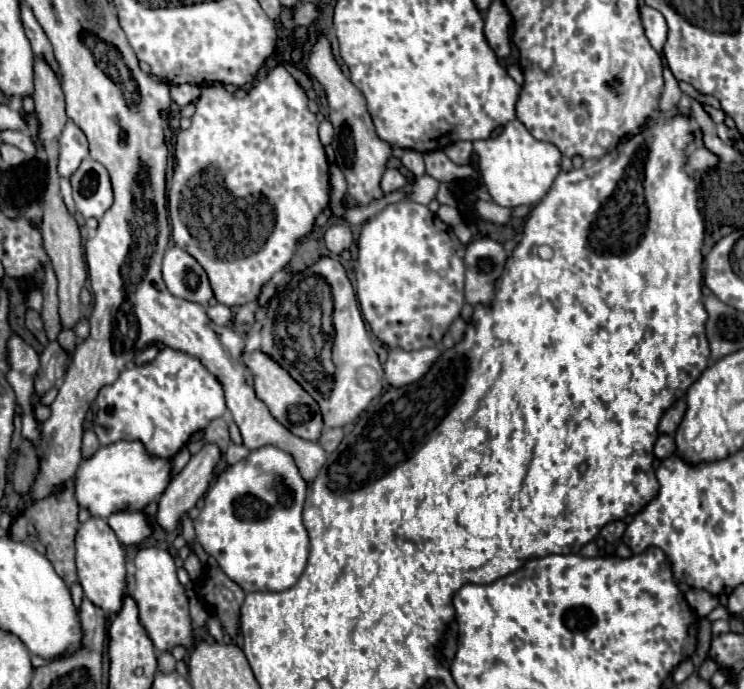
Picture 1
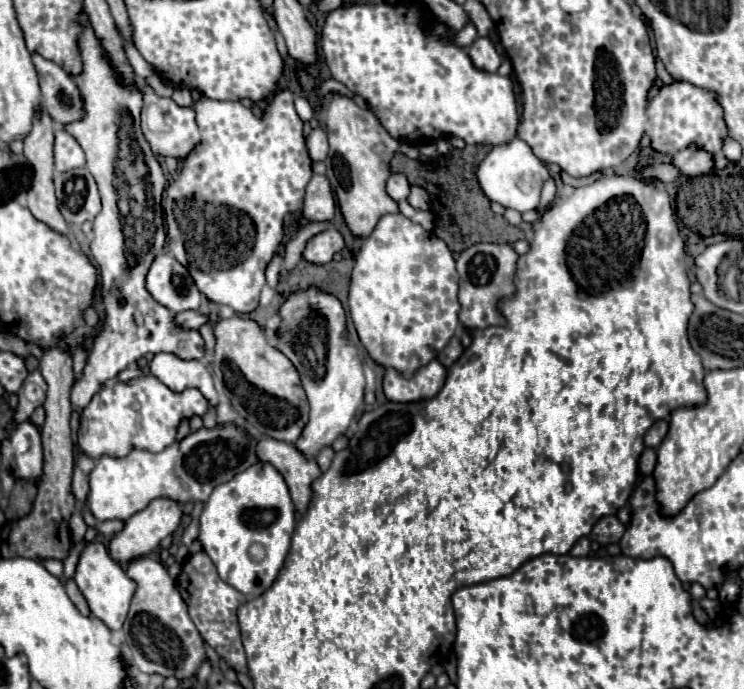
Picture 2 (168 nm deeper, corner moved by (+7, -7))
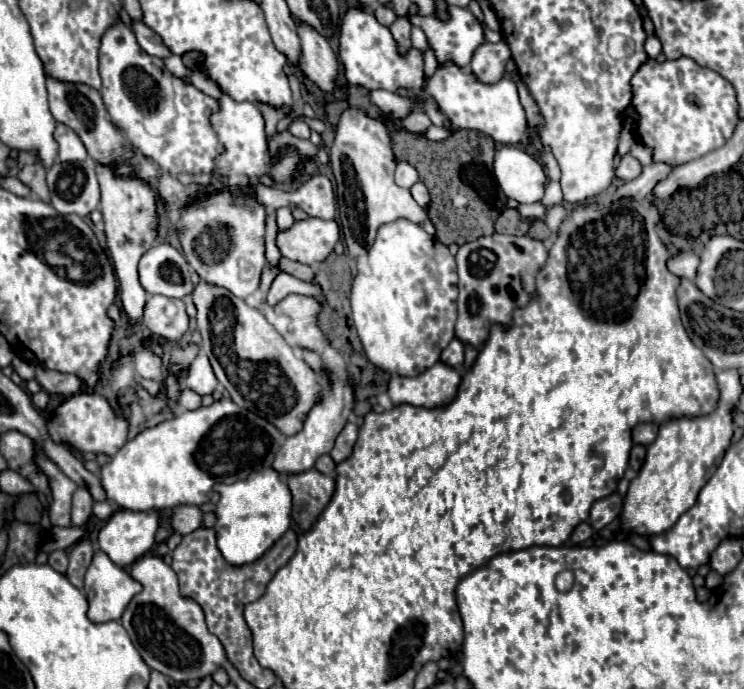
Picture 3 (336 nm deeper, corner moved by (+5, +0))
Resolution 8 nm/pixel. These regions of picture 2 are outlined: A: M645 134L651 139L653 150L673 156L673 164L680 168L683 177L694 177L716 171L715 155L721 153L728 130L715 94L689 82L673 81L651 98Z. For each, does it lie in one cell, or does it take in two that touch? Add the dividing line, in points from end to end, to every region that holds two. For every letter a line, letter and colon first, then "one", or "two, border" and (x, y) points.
A: two, border (672, 155), (693, 143), (714, 155)

